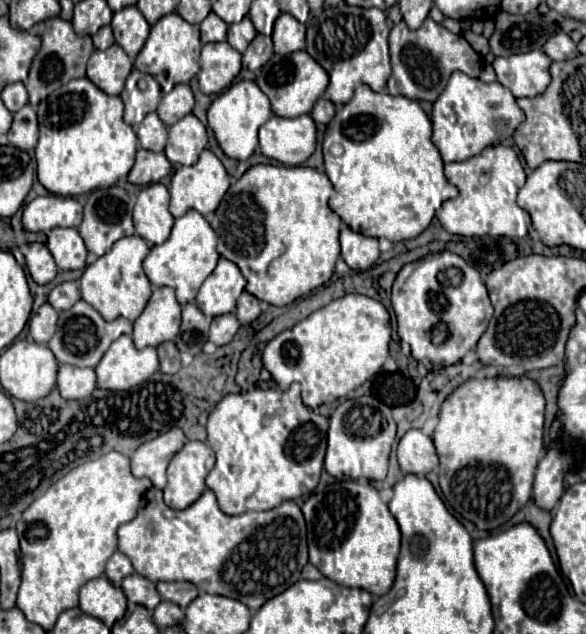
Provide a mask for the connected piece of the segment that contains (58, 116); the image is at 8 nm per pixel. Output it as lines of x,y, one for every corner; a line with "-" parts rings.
77,78
49,94
39,106
39,144
35,148
39,182
59,196
87,194
127,178
135,164
137,136
123,122
123,102
99,90
89,78

